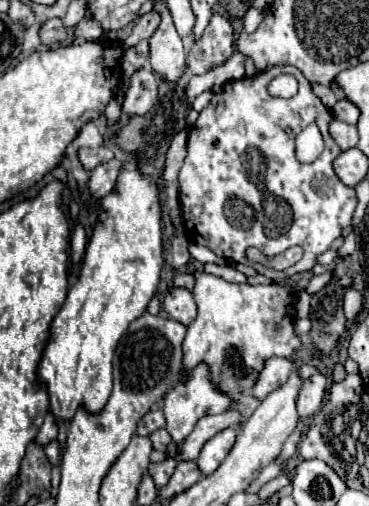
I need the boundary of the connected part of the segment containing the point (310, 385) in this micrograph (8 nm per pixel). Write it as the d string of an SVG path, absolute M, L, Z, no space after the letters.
M314 374L302 382L296 398L296 410L300 418L310 418L312 414L316 414L316 410L320 410L320 406L324 404L326 390L328 390L328 380L322 374Z

